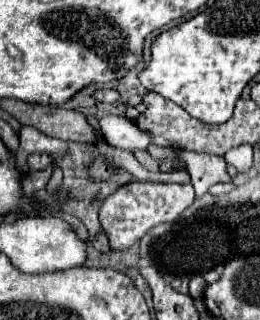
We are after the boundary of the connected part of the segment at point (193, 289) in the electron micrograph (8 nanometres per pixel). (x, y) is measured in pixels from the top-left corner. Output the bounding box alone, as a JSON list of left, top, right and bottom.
[189,276,207,298]

